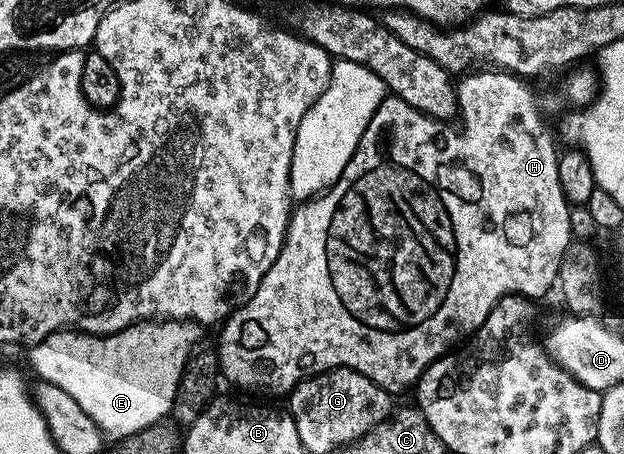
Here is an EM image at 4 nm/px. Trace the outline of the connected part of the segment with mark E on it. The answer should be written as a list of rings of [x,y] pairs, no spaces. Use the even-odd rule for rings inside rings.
[[[156,319],[140,321],[131,325],[120,333],[106,335],[92,335],[78,331],[60,331],[50,333],[35,345],[30,346],[31,365],[35,368],[35,377],[41,381],[48,381],[61,391],[69,391],[73,399],[97,423],[97,427],[108,438],[132,437],[137,431],[149,427],[153,423],[164,420],[172,412],[175,404],[175,392],[183,374],[185,363],[191,354],[196,352],[200,344],[200,326],[193,321],[173,321],[170,319]]]

